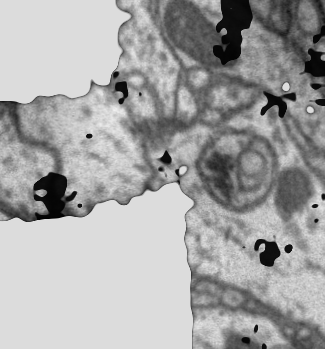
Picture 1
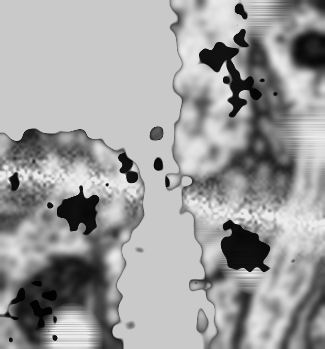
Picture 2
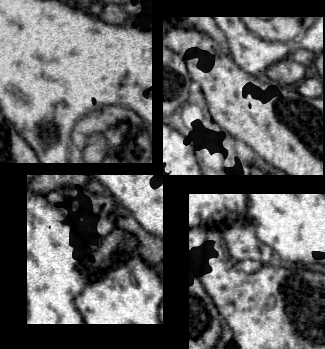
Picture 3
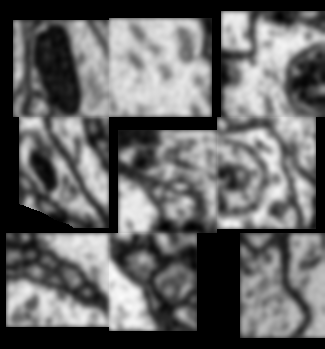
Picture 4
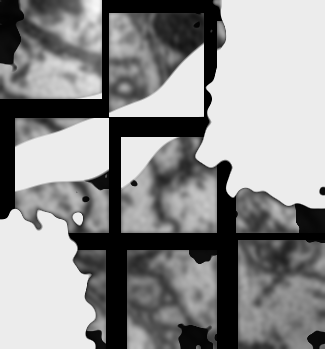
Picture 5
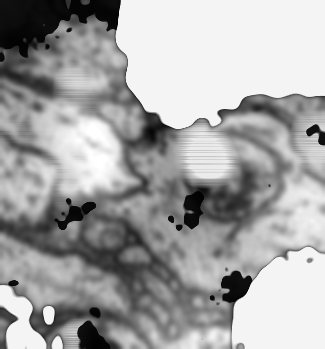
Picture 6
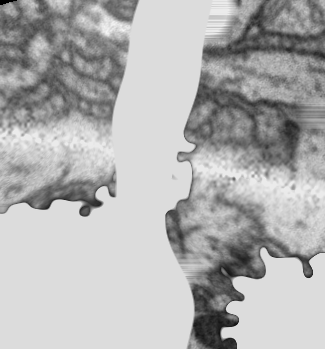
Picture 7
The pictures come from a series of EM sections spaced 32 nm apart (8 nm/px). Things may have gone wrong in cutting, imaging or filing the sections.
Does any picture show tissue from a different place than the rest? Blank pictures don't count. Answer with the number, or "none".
none

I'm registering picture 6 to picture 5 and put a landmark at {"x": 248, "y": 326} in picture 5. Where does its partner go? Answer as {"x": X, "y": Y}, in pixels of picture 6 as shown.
{"x": 205, "y": 276}

